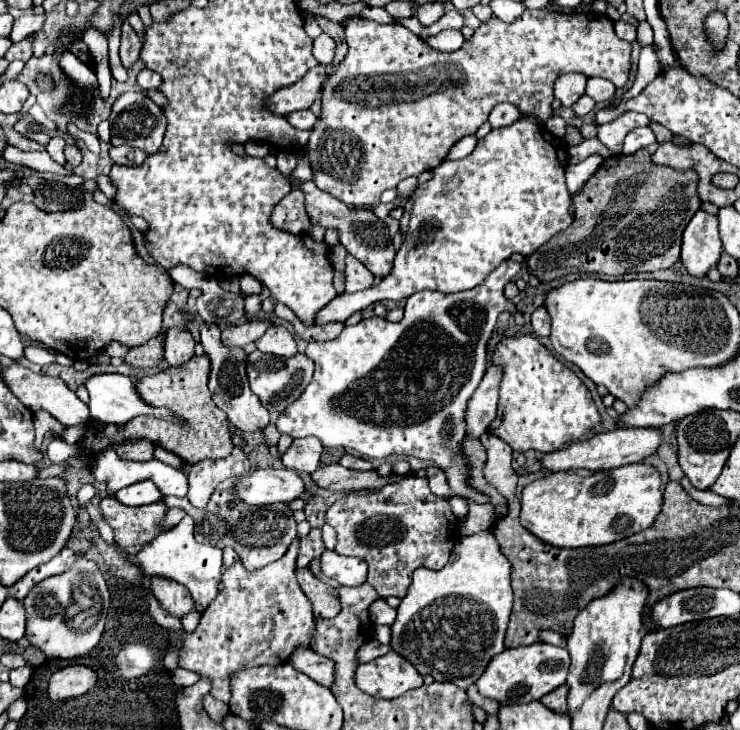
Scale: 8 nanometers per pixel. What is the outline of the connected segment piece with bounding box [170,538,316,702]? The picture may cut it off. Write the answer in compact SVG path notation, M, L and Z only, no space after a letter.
M294 538L288 552L274 564L268 564L266 568L260 568L258 572L246 572L242 568L242 562L236 562L224 572L224 588L218 594L218 600L210 604L210 608L202 614L200 624L194 634L182 634L174 636L170 634L170 650L176 650L180 656L178 666L198 672L202 678L212 680L210 694L216 696L222 702L230 700L230 674L242 668L252 666L264 666L274 664L274 658L280 662L286 662L290 654L296 648L310 648L314 642L314 614L310 608L308 598L304 596L302 588L296 582L296 558L298 558L298 542L300 538Z

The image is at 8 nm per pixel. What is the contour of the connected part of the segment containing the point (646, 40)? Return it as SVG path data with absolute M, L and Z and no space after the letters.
M646 20L638 24L638 44L640 46L652 44L652 28L650 28L650 24Z

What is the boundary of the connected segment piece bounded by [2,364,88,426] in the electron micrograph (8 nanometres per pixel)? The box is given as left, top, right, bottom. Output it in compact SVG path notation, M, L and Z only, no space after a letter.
M12 364L2 368L2 380L4 384L10 388L10 392L32 412L38 410L46 410L50 412L58 422L62 422L64 426L76 426L86 422L86 414L88 414L88 406L72 392L66 388L66 384L60 378L48 378L48 376L40 376L34 374L32 370L20 366L20 364Z

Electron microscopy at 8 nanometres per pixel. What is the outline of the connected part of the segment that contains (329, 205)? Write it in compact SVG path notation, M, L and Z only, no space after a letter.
M304 182L298 188L304 190L304 194L306 194L306 210L308 210L312 224L320 224L324 228L338 228L340 242L344 244L344 248L354 258L358 258L376 278L386 278L390 274L392 260L396 256L396 248L392 244L392 238L388 234L388 226L384 224L384 220L378 220L372 214L372 210L352 210L352 208L348 208L346 204L342 204L340 200L336 200L328 192L316 188L314 182Z

